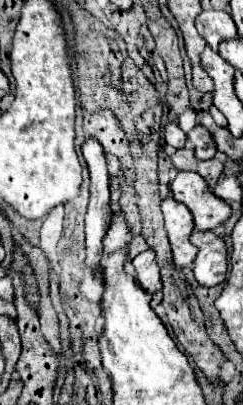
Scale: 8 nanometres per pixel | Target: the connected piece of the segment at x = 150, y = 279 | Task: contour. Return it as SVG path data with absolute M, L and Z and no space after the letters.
M145 250L141 252L137 258L133 258L131 262L135 266L135 272L137 272L137 282L139 286L143 286L151 296L151 306L155 308L157 304L161 304L161 278L159 278L159 266L155 264L155 252Z

